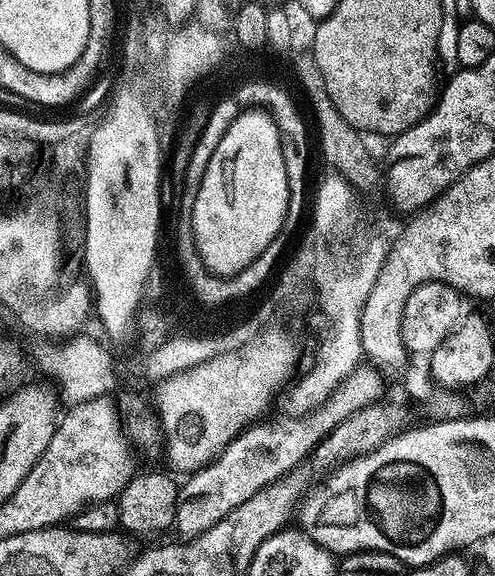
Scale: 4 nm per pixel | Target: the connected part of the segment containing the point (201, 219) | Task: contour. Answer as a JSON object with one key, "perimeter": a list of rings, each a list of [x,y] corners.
{"perimeter":[[[247,108],[244,114],[243,111],[236,113],[221,144],[217,144],[217,152],[213,152],[213,160],[209,160],[196,203],[192,206],[191,235],[195,237],[195,253],[199,254],[212,274],[230,276],[241,273],[264,252],[277,232],[281,232],[281,224],[288,208],[289,181],[286,180],[277,124],[273,124],[267,113],[258,108]]]}

